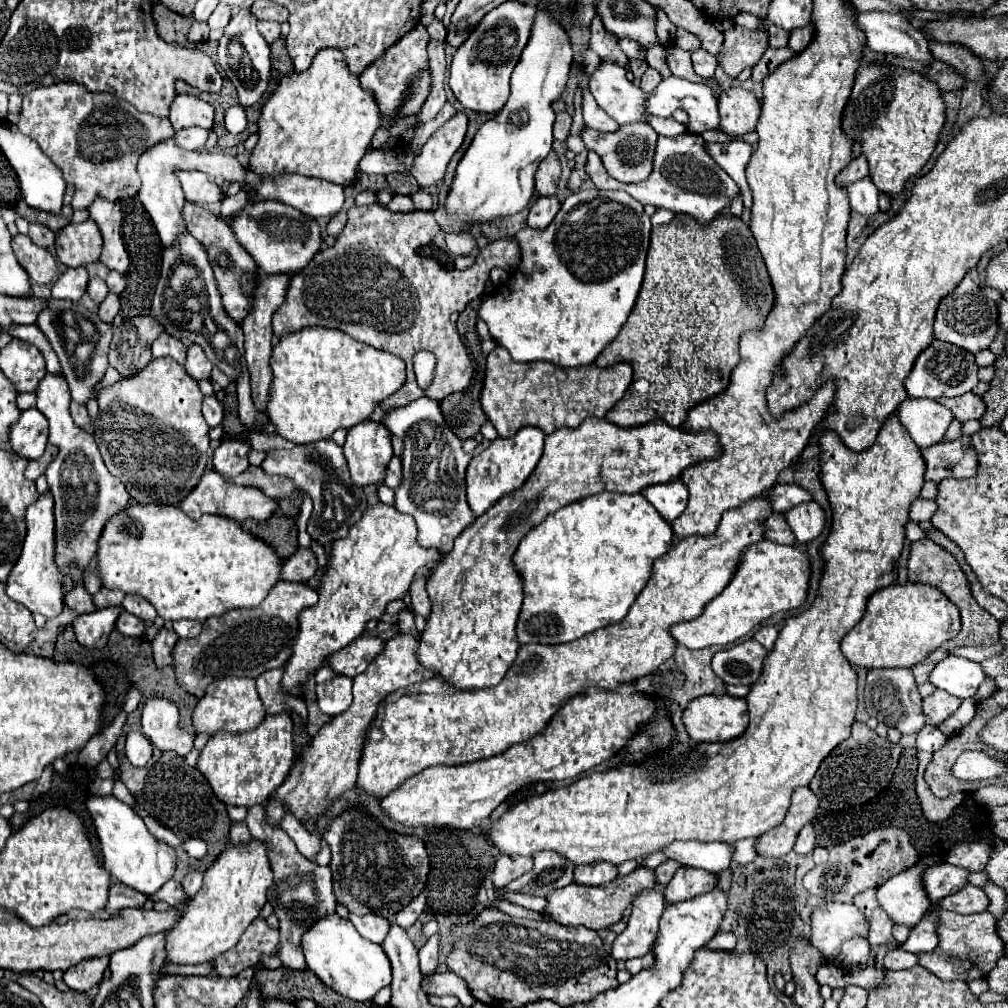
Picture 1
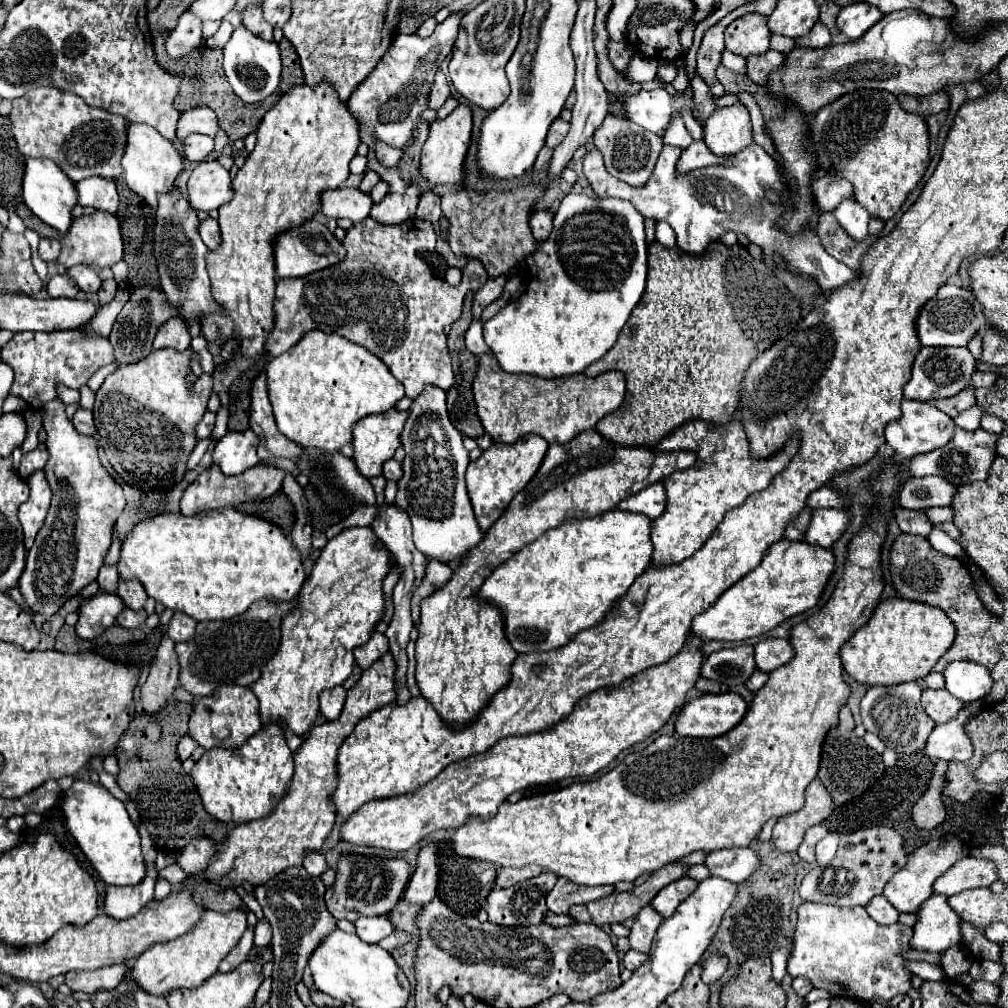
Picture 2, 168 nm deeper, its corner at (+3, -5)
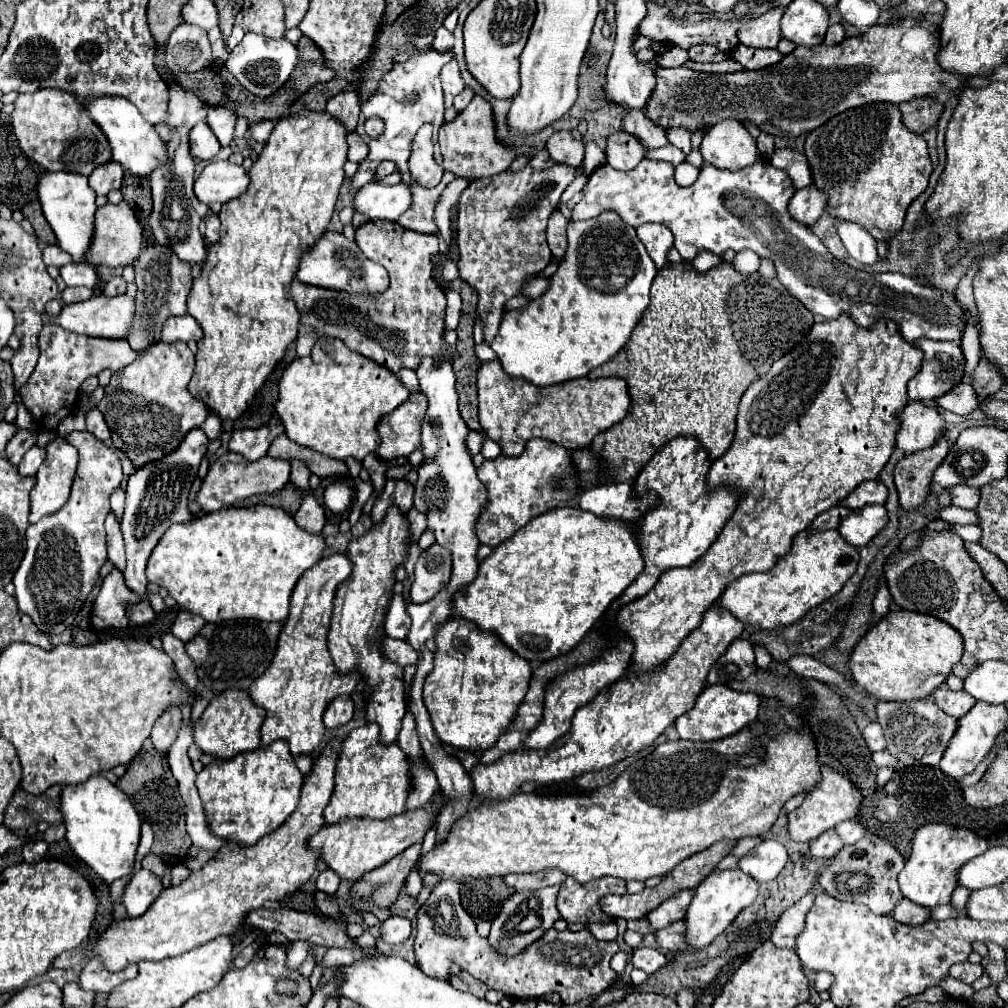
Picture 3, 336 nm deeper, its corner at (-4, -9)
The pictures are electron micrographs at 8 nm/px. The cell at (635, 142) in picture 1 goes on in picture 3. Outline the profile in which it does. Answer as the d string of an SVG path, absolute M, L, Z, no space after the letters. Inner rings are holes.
M618 131L608 139L606 147L608 163L618 171L634 169L644 159L644 153L646 149L642 147L642 143L624 131Z

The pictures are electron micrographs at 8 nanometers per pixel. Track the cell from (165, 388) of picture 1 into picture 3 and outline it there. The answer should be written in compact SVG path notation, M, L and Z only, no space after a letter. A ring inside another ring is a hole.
M158 341L144 351L138 351L138 357L130 365L112 373L98 409L112 431L112 443L122 449L136 467L142 467L148 461L142 459L142 451L148 451L146 455L150 455L150 459L170 453L190 429L198 427L208 417L206 405L188 393L194 361L194 353L186 343Z

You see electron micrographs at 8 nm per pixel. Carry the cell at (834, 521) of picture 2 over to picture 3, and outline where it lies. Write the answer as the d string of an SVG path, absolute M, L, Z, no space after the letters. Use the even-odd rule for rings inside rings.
M866 505L862 509L852 511L838 527L842 537L854 545L864 547L878 531L882 531L888 523L888 511L884 505Z

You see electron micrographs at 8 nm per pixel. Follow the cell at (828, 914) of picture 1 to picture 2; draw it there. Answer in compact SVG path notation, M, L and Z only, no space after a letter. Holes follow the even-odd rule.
M803 903L799 909L799 921L795 929L795 947L787 963L787 973L791 977L807 977L811 979L813 987L829 991L833 997L851 997L857 1001L871 1001L875 997L893 999L899 993L907 993L911 989L911 975L903 969L903 959L899 957L901 951L909 949L911 927L901 923L895 925L879 925L875 923L865 907L835 907L835 905L821 905L821 903Z

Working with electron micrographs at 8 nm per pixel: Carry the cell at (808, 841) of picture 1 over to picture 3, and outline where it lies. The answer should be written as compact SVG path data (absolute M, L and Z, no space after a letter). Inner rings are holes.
M828 829L826 833L822 833L818 839L810 841L810 851L814 857L822 857L822 859L828 859L832 857L834 853L838 853L842 849L842 839L838 837L838 833L834 829Z

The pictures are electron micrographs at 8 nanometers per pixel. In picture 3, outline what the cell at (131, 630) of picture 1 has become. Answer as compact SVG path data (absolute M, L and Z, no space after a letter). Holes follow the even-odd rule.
M142 599L140 603L130 605L130 609L128 609L128 617L130 617L132 623L146 625L146 623L150 623L150 621L156 617L156 613L154 613L154 609L150 607L150 601L148 601L148 599Z

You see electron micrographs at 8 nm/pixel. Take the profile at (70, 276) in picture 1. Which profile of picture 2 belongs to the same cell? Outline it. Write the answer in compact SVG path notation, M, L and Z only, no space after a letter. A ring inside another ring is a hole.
M65 273L65 275L55 275L49 279L47 293L49 293L49 297L77 297L79 287Z

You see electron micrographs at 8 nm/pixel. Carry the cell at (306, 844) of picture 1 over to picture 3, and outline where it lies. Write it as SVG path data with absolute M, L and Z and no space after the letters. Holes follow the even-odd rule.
M330 869L322 871L322 873L320 873L320 877L316 879L316 887L318 887L318 891L330 893L330 895L334 895L334 893L336 893L338 885L340 885L340 877L338 877L334 871L330 873Z

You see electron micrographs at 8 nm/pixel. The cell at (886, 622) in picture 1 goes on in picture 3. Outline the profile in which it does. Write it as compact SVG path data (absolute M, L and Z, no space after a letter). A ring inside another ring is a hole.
M894 611L858 641L848 665L856 685L878 701L916 701L932 695L946 681L952 665L962 657L962 647L960 633L944 621L932 615Z

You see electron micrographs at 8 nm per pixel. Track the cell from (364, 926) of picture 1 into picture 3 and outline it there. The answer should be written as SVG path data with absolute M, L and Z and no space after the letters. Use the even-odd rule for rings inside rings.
M394 915L388 917L382 925L380 925L380 937L390 943L390 945L398 945L402 941L406 941L412 933L412 923L406 917Z

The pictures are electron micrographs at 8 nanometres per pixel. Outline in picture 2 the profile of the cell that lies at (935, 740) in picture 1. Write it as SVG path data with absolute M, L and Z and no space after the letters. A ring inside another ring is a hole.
M973 701L963 707L963 711L949 723L937 725L931 731L931 737L925 745L925 755L943 761L969 761L973 755L973 747L969 737L963 731L963 725L971 721L983 709L981 701Z

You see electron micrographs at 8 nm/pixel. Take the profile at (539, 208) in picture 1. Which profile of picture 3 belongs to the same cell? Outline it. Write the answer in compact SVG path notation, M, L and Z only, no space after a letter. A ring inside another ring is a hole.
M558 209L548 219L546 235L548 235L548 245L554 259L562 259L566 253L566 225L568 225L568 219Z

